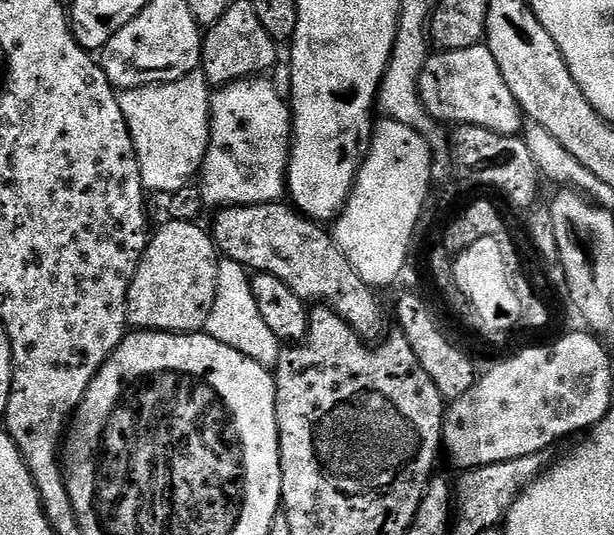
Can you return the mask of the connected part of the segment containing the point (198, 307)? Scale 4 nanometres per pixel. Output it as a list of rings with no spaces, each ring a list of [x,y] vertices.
[[[167,220],[158,230],[153,230],[147,240],[146,250],[138,264],[136,275],[128,287],[126,296],[126,320],[138,331],[163,331],[165,333],[196,333],[205,330],[208,315],[212,315],[212,303],[218,290],[218,263],[220,254],[214,238],[192,221]]]

